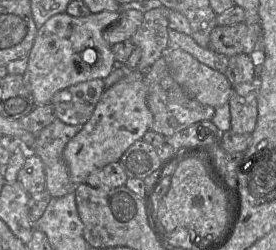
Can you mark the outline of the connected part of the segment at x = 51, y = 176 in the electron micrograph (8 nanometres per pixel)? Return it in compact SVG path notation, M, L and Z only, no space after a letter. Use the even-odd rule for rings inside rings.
M55 119L35 135L30 153L36 154L43 162L46 190L52 197L62 197L74 192L75 186L69 177L68 167L63 157L67 143L83 125L65 124Z

